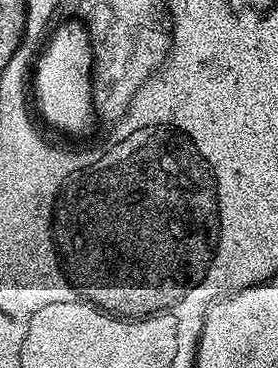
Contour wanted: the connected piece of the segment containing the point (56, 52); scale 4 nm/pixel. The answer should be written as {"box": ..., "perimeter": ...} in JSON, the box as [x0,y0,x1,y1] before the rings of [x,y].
{"box":[34,27,93,132],"perimeter":[[[63,27],[49,48],[49,56],[45,56],[45,64],[41,64],[38,80],[41,80],[41,92],[34,95],[39,107],[40,117],[51,125],[67,132],[83,129],[93,118],[91,71],[93,60],[86,47],[85,35],[80,28]]]}

